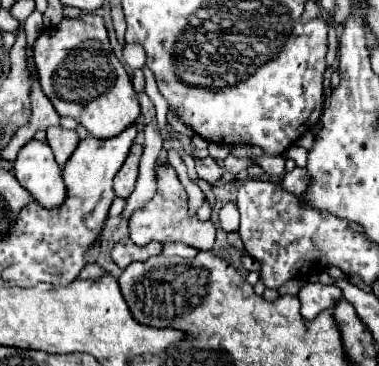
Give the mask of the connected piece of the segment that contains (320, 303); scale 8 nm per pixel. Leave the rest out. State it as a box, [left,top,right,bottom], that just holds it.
[297,283,341,321]

